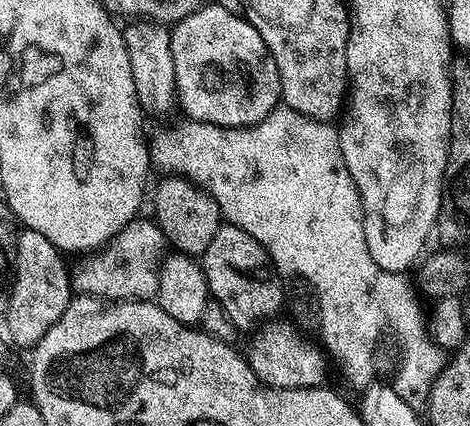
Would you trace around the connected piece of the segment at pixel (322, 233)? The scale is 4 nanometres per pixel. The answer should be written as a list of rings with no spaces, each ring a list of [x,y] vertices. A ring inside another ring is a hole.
[[[283,106],[276,107],[261,124],[252,124],[249,128],[223,128],[188,120],[170,132],[151,137],[150,160],[153,165],[160,164],[161,173],[183,176],[207,189],[220,207],[221,217],[254,238],[254,242],[266,250],[277,273],[299,278],[310,285],[320,303],[318,332],[324,335],[323,347],[331,359],[333,356],[340,363],[340,372],[348,379],[350,387],[363,390],[373,383],[372,351],[380,340],[380,331],[393,328],[404,351],[394,379],[398,398],[411,408],[427,409],[432,384],[446,363],[445,349],[439,348],[429,337],[426,312],[420,309],[421,301],[415,296],[409,277],[382,270],[382,266],[370,258],[364,229],[364,205],[360,202],[356,183],[350,178],[350,170],[344,165],[340,133],[331,123],[311,120]]]

